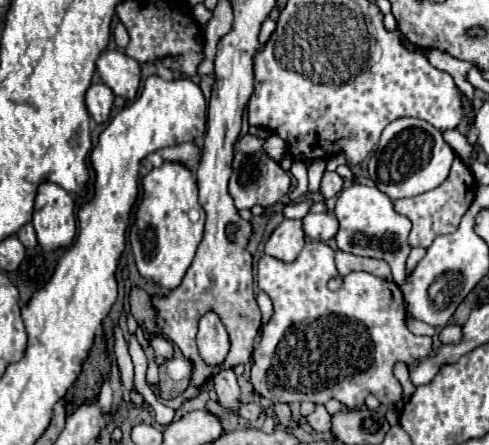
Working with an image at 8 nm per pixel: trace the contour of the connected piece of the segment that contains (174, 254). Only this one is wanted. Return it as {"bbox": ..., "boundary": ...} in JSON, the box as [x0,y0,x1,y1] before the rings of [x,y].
{"bbox":[130,163,206,291],"boundary":[[[164,163],[160,169],[152,169],[148,175],[144,175],[142,177],[142,201],[138,201],[136,217],[132,217],[132,225],[130,225],[130,247],[132,247],[140,275],[144,279],[150,279],[154,285],[158,285],[166,291],[176,289],[182,283],[182,279],[196,255],[198,243],[202,241],[204,217],[206,217],[204,209],[198,203],[196,179],[184,165]]]}

